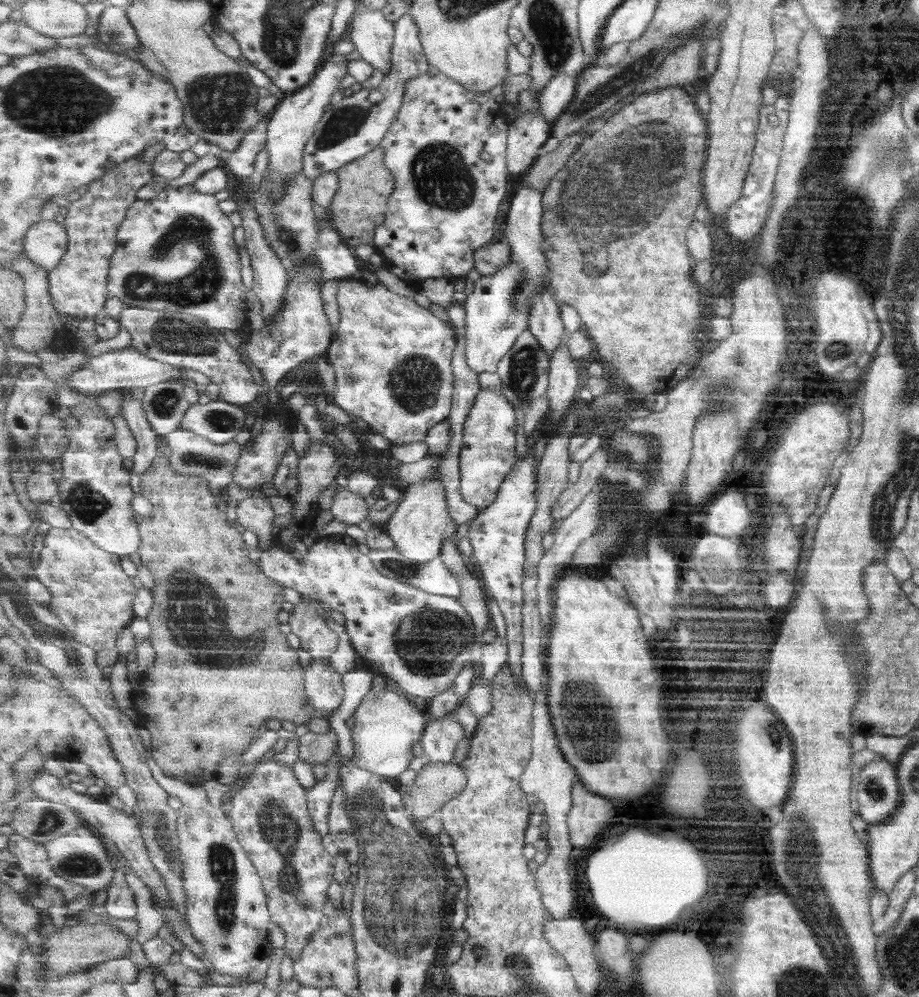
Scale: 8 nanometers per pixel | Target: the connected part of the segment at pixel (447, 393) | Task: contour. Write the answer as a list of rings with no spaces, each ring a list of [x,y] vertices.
[[[371,278],[343,279],[337,284],[336,300],[339,306],[340,322],[339,328],[334,333],[331,346],[328,348],[328,362],[334,367],[336,379],[336,391],[330,396],[331,402],[343,409],[352,418],[355,416],[365,421],[369,428],[376,434],[386,437],[391,444],[409,444],[409,442],[422,442],[427,439],[427,435],[435,425],[449,418],[454,400],[455,381],[454,375],[454,350],[458,346],[458,339],[449,321],[441,321],[431,310],[419,306],[413,297],[400,296],[398,293],[391,292],[380,282],[375,282]]]

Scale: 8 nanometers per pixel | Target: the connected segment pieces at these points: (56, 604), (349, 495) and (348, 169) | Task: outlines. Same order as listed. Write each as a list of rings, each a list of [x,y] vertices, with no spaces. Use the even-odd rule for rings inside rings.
[[[51,527],[44,536],[44,547],[40,550],[40,563],[36,567],[33,578],[39,579],[51,591],[53,600],[49,608],[58,614],[62,624],[83,645],[93,648],[97,653],[101,650],[116,649],[119,632],[129,629],[135,621],[133,600],[137,589],[131,577],[125,572],[122,557],[99,548],[88,536],[75,527],[68,529]]]
[[[341,487],[335,496],[335,502],[332,509],[333,516],[336,520],[343,522],[346,525],[359,524],[369,516],[367,502],[362,496],[348,488]]]
[[[379,146],[362,159],[348,163],[339,171],[339,191],[329,209],[331,222],[352,248],[373,242],[377,227],[385,223],[389,200],[396,188],[395,177],[386,165],[386,153]]]

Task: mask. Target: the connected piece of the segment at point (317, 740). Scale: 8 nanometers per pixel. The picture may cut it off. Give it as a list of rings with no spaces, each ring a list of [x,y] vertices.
[[[330,728],[328,733],[316,734],[308,732],[299,738],[299,754],[301,760],[308,765],[325,765],[327,761],[338,751],[337,733]]]

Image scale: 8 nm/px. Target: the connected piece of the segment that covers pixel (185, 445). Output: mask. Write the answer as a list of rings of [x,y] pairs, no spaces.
[[[182,429],[167,434],[165,440],[172,468],[179,474],[206,478],[218,502],[225,501],[225,487],[234,482],[234,470],[242,455],[242,445],[236,441],[217,444],[191,430]]]

